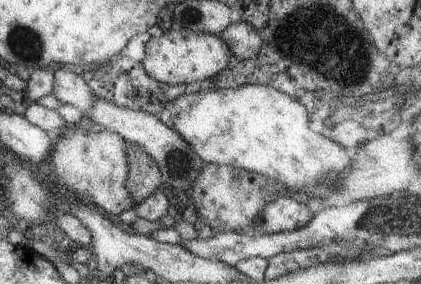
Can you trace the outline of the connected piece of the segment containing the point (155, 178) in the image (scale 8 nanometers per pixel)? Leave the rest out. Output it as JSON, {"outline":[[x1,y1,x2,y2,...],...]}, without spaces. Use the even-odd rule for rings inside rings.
{"outline":[[128,142,126,145,128,161,128,176,125,179,125,189,132,197,134,204,141,203,155,190,163,186,164,180,159,166,139,145]]}

